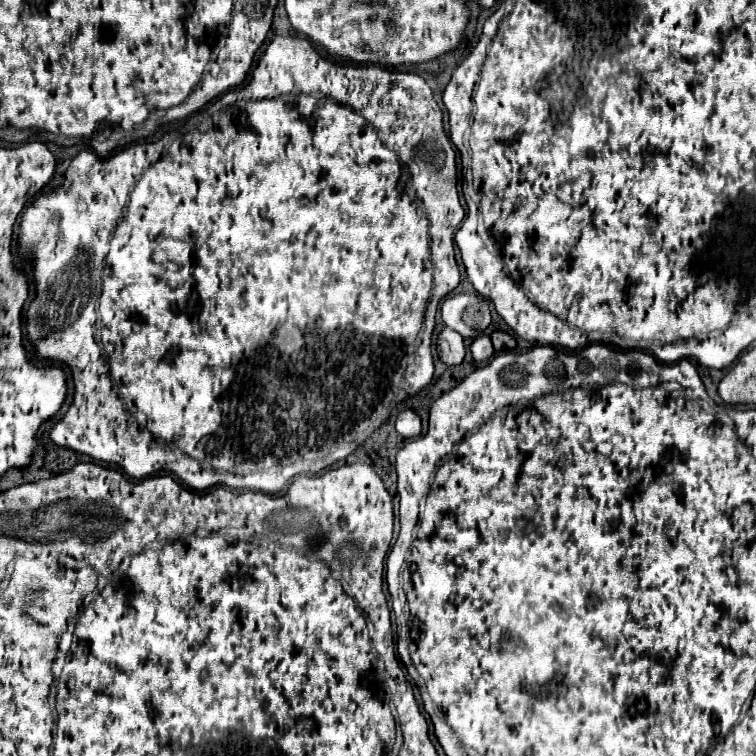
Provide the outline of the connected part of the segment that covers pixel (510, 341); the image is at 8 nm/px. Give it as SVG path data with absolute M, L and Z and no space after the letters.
M496 330L496 332L492 332L490 338L492 338L492 344L494 344L496 352L512 352L516 348L516 340L506 332Z

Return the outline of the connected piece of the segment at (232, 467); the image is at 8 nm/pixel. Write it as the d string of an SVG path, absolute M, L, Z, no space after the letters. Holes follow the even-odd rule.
M275 36L268 48L262 52L258 64L252 70L249 87L245 93L245 100L250 102L236 102L236 104L230 104L228 108L220 108L220 112L212 112L212 116L204 116L204 112L200 114L194 114L192 118L188 118L184 124L180 124L178 130L172 130L172 132L166 132L160 140L156 142L146 142L146 144L132 144L130 148L118 152L118 154L108 154L108 156L98 156L96 152L92 150L82 150L70 164L70 168L66 170L66 186L58 186L54 188L52 192L48 194L42 194L40 198L36 198L22 214L22 222L20 222L20 236L18 236L18 256L22 262L28 262L32 266L32 272L34 272L34 284L36 284L36 296L34 300L30 302L28 306L28 312L26 312L26 332L28 332L28 338L30 338L30 344L34 346L36 350L36 358L44 358L44 360L50 360L50 362L62 362L70 368L70 374L72 374L72 382L74 382L74 396L72 396L72 404L68 408L68 412L64 414L64 418L60 418L58 422L52 424L50 428L50 438L56 446L62 446L62 448L70 448L74 452L82 452L82 454L88 454L90 458L94 460L102 460L102 462L114 462L116 466L120 466L128 476L132 478L148 478L148 476L154 476L156 472L168 472L176 478L180 478L184 484L188 484L190 488L194 490L208 490L208 488L214 488L216 484L220 486L230 486L230 488L244 488L244 490L260 490L260 492L270 492L270 494L278 494L280 490L286 488L286 484L290 482L290 478L298 476L298 474L318 474L320 470L328 468L330 464L343 460L346 456L350 456L366 438L370 438L390 416L392 412L392 400L398 392L398 382L396 382L396 376L402 372L404 368L404 362L406 358L414 352L416 348L416 340L418 340L418 334L422 332L422 326L424 326L424 332L422 332L422 344L418 346L418 354L416 354L416 366L414 366L414 374L406 380L406 388L404 388L404 396L400 398L406 398L406 396L414 396L418 392L422 392L430 382L432 382L432 376L434 376L434 362L432 362L432 330L434 330L434 316L436 316L436 306L440 304L440 300L444 300L444 296L448 296L458 284L460 284L460 270L458 270L458 264L456 264L456 254L454 254L454 234L458 230L458 226L462 224L466 212L460 204L460 196L458 196L458 168L456 168L456 152L452 148L452 142L450 138L446 136L444 132L444 120L442 120L442 110L440 106L436 104L434 96L432 96L432 90L430 86L424 82L422 76L412 72L398 71L395 68L384 68L384 66L374 65L372 66L344 66L344 64L334 64L326 58L320 58L318 52L310 40L306 38L296 38L296 36ZM340 102L348 102L352 108L340 104ZM398 158L402 160L402 164L406 166L406 170L412 174L412 184L414 184L414 190L412 188L402 188L400 180L400 162ZM426 306L428 306L428 320L424 324L424 312L426 312Z

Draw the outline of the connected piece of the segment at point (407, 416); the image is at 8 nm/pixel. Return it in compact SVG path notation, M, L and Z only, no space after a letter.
M404 410L396 420L396 430L404 438L418 438L422 434L422 420L414 410Z

